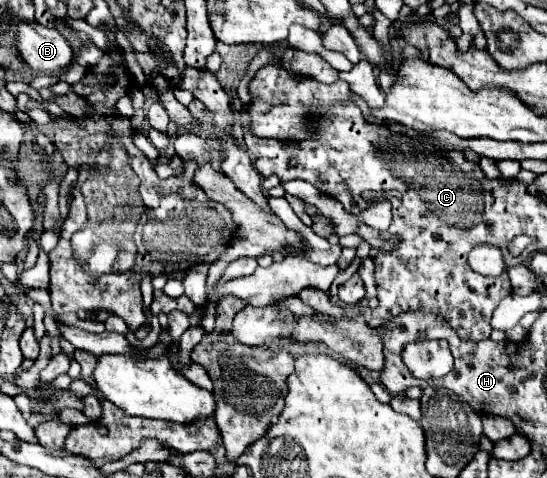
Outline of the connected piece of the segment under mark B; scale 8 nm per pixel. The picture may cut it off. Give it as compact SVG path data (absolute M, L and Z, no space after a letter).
M40 24L18 26L16 46L24 62L38 74L52 76L74 62L74 52L68 40L58 32Z

